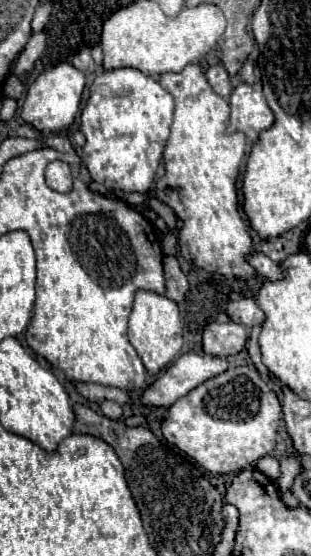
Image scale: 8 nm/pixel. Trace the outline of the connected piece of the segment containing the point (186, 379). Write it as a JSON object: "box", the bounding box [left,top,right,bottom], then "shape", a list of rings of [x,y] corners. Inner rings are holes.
{"box":[140,353,228,407],"shape":[[[184,353],[142,393],[140,401],[148,407],[170,407],[178,397],[184,397],[200,383],[224,373],[226,369],[228,361],[222,357]]]}

